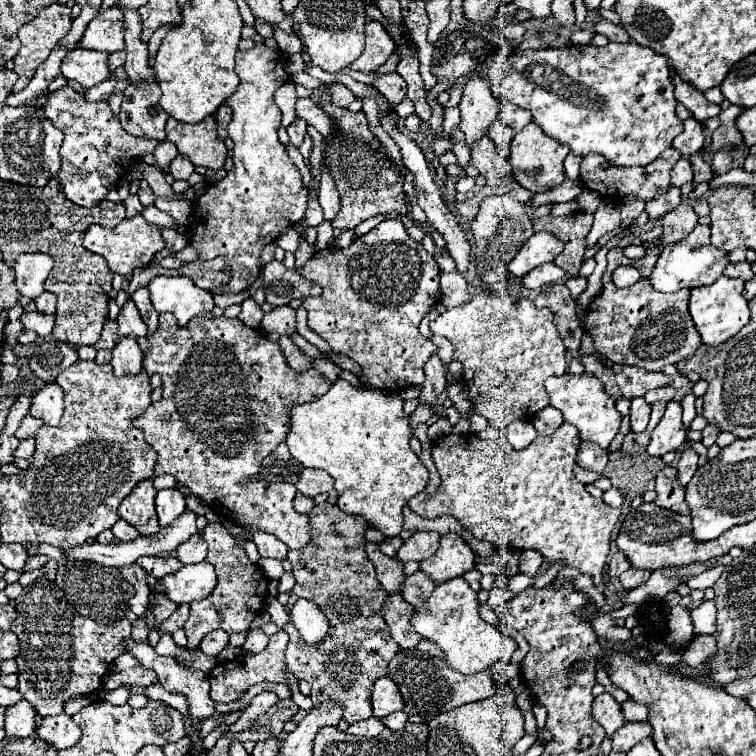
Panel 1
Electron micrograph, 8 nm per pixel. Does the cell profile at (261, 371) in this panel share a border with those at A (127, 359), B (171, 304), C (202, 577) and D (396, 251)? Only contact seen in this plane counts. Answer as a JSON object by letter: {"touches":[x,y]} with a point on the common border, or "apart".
{"A":{"touches":[142,361]},"B":{"touches":[188,321]},"C":"apart","D":"apart"}

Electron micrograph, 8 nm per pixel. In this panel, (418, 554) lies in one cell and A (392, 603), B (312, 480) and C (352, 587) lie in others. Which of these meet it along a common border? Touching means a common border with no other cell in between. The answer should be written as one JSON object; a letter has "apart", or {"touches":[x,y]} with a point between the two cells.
{"A":"apart","B":"apart","C":"apart"}

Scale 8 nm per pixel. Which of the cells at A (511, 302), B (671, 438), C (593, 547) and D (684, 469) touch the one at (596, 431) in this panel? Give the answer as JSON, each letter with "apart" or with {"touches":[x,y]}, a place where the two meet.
{"A":{"touches":[545,388]},"B":"apart","C":{"touches":[576,428]},"D":"apart"}

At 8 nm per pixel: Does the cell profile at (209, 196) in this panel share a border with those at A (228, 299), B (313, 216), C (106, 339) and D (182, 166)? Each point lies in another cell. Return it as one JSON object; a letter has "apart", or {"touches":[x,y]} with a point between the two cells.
{"A":{"touches":[230,292]},"B":{"touches":[306,205]},"C":"apart","D":"apart"}

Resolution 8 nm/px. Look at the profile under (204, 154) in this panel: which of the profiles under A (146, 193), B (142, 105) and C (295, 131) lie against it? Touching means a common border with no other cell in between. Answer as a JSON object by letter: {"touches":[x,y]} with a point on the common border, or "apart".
{"A":"apart","B":{"touches":[164,128]},"C":"apart"}

